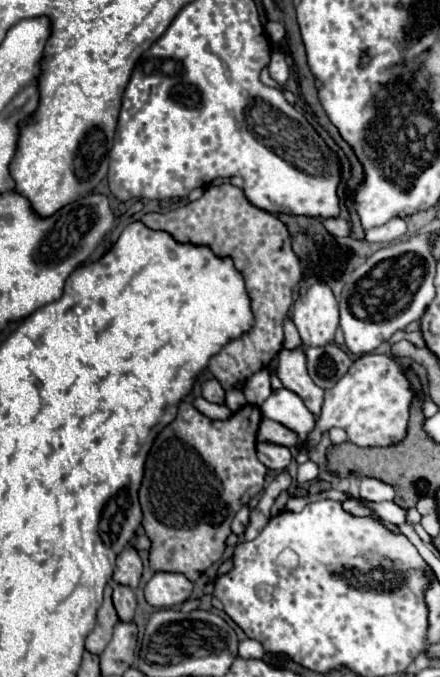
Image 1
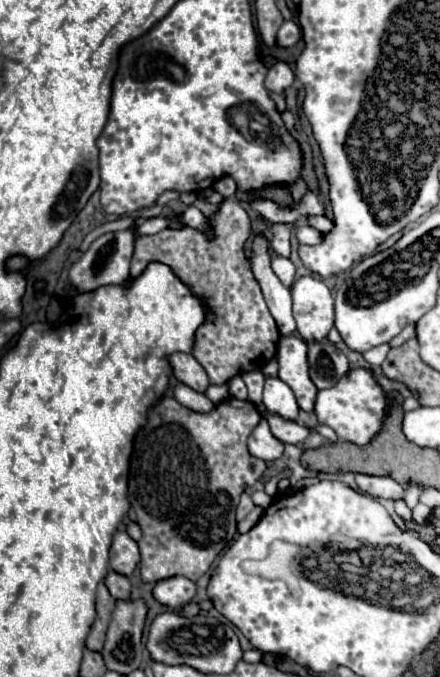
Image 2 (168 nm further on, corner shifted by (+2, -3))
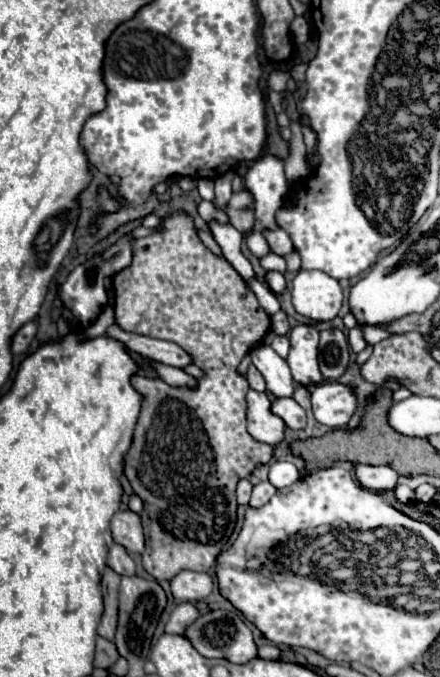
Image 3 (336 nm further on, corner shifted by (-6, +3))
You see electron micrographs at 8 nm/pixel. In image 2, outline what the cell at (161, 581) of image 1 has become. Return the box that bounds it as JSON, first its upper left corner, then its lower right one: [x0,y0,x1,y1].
[153,577,197,609]

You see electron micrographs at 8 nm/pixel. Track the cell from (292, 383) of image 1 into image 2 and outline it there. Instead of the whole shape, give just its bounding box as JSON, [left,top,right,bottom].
[277,337,317,411]

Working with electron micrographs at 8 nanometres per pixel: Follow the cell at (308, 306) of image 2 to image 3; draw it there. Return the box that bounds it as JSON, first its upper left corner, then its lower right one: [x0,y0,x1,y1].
[291,269,343,321]

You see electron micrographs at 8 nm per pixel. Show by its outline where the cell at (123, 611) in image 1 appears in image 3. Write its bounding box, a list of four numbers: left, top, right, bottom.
[107,545,135,577]

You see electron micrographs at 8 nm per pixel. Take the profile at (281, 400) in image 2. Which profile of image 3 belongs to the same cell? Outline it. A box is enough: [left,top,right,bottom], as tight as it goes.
[251,345,295,397]

